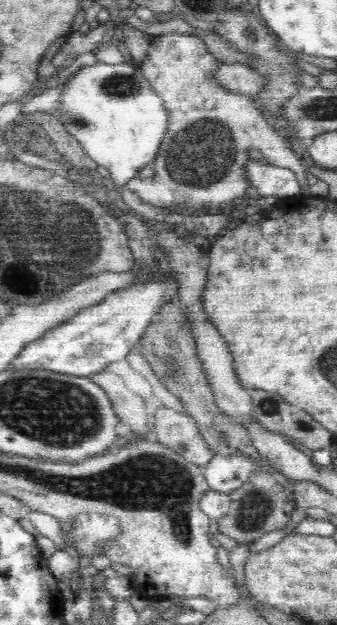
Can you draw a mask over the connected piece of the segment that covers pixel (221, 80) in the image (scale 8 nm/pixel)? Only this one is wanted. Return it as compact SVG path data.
M222 63L215 69L213 77L220 87L227 89L230 93L250 98L261 90L261 85L265 82L265 78L262 78L260 74L253 73L243 63Z

